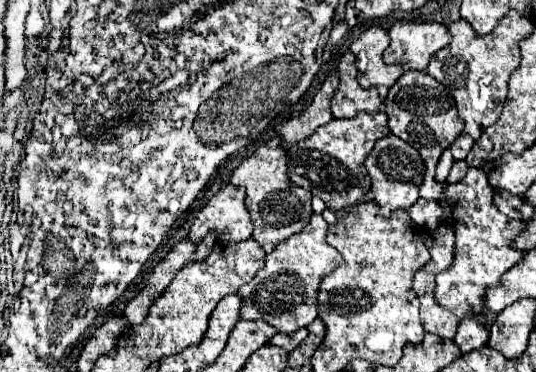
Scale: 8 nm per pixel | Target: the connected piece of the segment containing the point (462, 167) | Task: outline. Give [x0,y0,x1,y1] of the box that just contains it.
[446,160,468,184]

